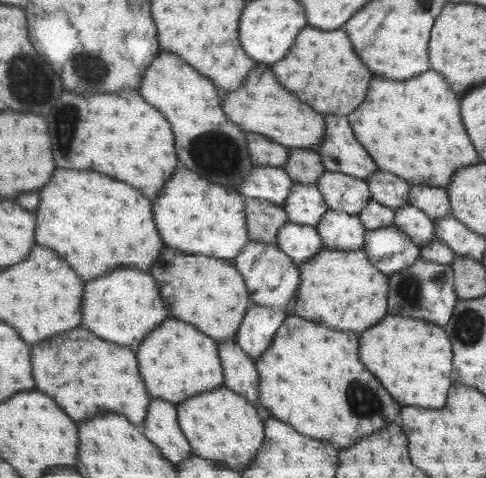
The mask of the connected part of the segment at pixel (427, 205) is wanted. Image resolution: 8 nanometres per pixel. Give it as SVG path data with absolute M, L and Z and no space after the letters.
M410 185L408 193L409 205L420 207L434 220L452 214L452 203L446 187Z

